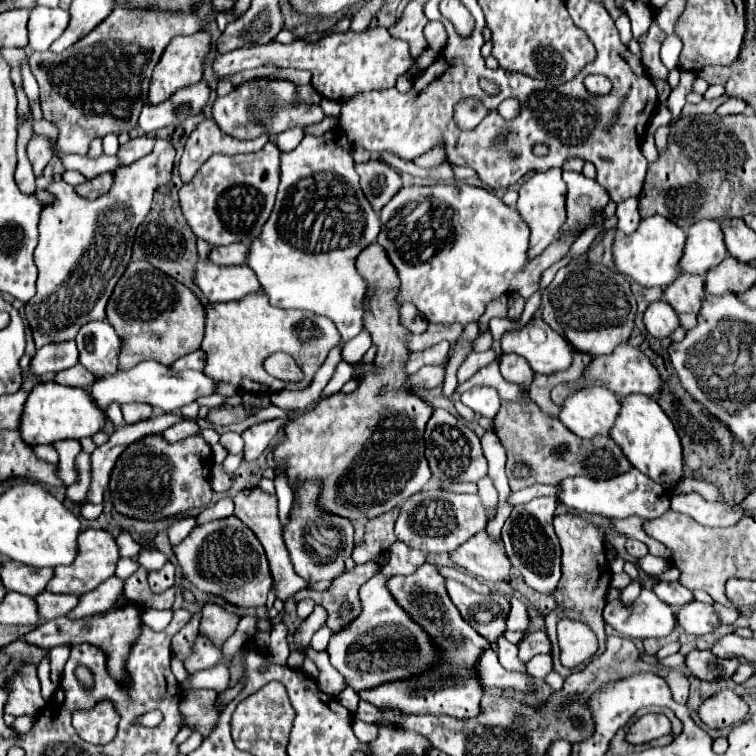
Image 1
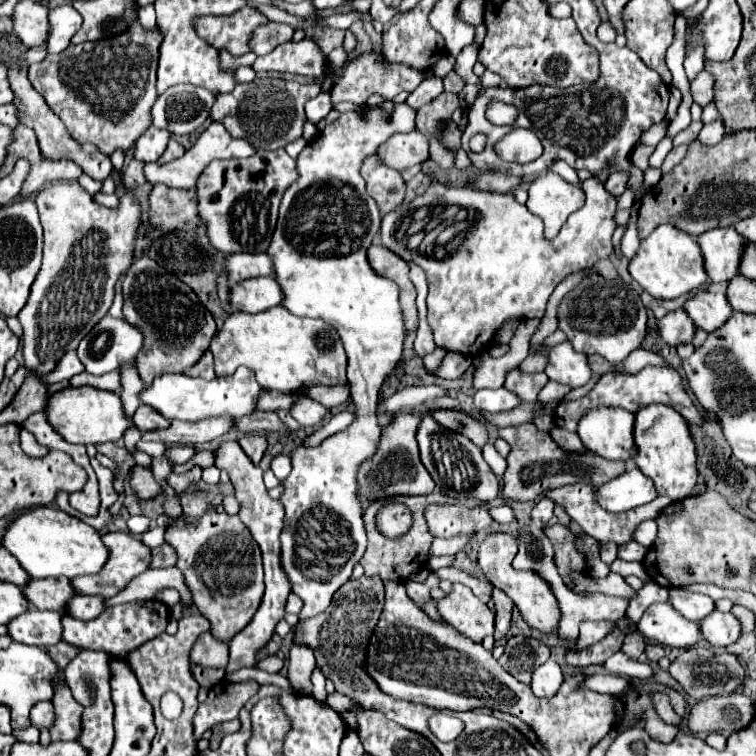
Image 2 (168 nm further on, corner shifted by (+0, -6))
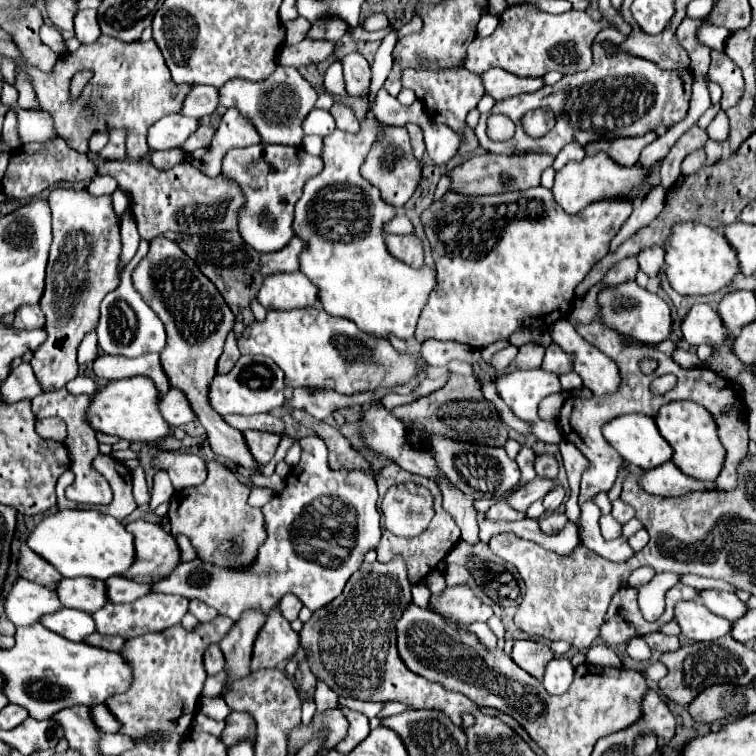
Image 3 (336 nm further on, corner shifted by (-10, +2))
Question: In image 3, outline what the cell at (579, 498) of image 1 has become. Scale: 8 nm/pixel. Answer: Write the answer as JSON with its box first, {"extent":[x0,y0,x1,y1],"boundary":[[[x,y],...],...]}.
{"extent":[640,461,714,497],"boundary":[[[672,461],[654,467],[652,471],[644,471],[640,477],[640,489],[648,491],[652,495],[662,495],[662,497],[678,497],[690,491],[704,491],[704,489],[714,489],[714,483],[702,483],[694,481],[688,475],[684,475]]]}

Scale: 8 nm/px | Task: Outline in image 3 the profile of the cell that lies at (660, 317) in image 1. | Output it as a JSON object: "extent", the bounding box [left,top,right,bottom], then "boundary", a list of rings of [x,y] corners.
{"extent":[680,305,728,345],"boundary":[[[694,305],[680,323],[682,335],[690,345],[722,345],[728,331],[712,305]]]}

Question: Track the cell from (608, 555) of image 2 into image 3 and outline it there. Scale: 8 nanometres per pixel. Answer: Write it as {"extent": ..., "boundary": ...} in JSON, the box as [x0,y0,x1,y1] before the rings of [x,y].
{"extent":[600,517,622,541],"boundary":[[[602,517],[600,519],[600,529],[602,529],[604,539],[608,539],[608,541],[622,537],[622,525],[612,517]]]}

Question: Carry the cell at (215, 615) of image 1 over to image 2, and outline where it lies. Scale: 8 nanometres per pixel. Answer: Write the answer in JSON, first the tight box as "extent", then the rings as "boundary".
{"extent":[190,633,228,669],"boundary":[[[210,633],[200,635],[198,643],[194,645],[194,651],[190,653],[192,663],[206,667],[206,669],[218,669],[226,667],[228,663],[228,643],[218,643]]]}

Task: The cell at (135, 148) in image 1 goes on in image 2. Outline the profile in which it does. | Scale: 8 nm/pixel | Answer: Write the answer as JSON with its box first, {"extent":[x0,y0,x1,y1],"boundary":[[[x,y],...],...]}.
{"extent":[134,127,170,161],"boundary":[[[150,127],[134,145],[134,159],[138,161],[158,161],[158,157],[164,153],[170,139],[170,131]]]}

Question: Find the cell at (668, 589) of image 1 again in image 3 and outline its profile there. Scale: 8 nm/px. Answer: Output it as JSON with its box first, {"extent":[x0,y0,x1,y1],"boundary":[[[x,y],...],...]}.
{"extent":[700,589,746,621],"boundary":[[[704,589],[704,591],[700,591],[700,601],[712,613],[716,613],[716,615],[728,619],[728,621],[734,621],[734,619],[742,617],[744,611],[746,611],[746,605],[734,593],[728,593],[728,591]]]}

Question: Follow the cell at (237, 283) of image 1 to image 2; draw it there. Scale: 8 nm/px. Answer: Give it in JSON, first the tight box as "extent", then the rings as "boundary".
{"extent":[230,277,284,313],"boundary":[[[274,277],[248,279],[246,283],[236,283],[230,289],[230,303],[236,311],[260,313],[270,307],[282,305],[284,293]]]}

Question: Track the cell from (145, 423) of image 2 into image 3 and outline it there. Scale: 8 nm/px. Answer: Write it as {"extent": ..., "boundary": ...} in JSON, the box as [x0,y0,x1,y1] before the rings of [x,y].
{"extent":[158,389,194,427],"boundary":[[[170,389],[168,393],[160,395],[158,409],[160,409],[160,413],[168,425],[180,427],[180,425],[194,421],[194,413],[190,409],[188,399],[184,397],[184,393],[180,393],[176,389]]]}

